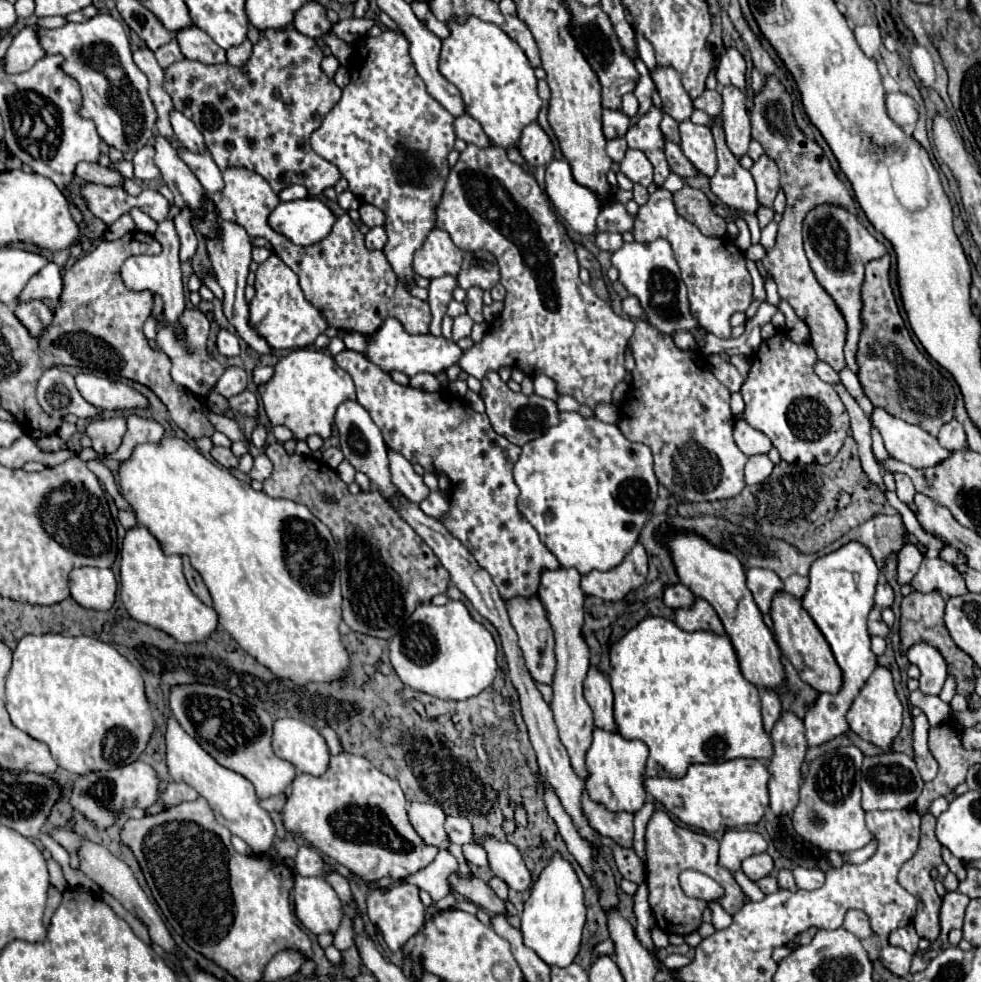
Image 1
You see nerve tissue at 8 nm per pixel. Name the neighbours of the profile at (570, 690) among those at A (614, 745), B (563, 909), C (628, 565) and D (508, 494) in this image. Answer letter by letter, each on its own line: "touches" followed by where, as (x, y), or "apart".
A: touches (586, 754)
B: apart
C: touches (580, 586)
D: touches (540, 577)

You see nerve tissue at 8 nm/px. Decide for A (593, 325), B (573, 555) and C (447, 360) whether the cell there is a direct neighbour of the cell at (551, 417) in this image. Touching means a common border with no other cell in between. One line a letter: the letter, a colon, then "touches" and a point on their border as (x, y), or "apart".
A: touches (488, 371)
B: touches (544, 432)
C: apart

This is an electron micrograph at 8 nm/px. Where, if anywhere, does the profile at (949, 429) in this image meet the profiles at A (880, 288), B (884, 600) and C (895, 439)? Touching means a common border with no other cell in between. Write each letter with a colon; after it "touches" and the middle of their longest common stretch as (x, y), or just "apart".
A: touches (942, 425)
B: apart
C: touches (942, 445)

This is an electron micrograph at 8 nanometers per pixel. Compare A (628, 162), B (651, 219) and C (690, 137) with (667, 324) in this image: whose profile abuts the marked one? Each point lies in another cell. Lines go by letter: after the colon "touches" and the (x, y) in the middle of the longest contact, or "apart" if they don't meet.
A: apart
B: touches (679, 270)
C: apart

